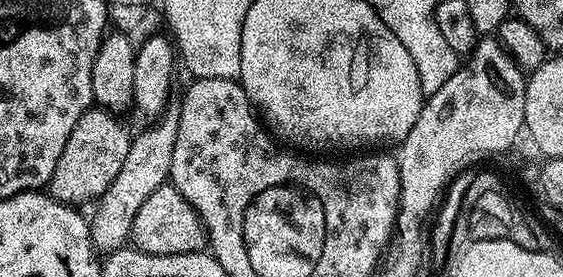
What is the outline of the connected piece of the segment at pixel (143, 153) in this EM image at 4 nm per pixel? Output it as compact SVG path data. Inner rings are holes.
M170 104L146 130L132 135L127 160L119 168L119 176L111 180L107 192L96 203L97 211L88 219L93 248L98 255L108 256L122 249L130 241L129 233L135 224L135 212L143 208L143 200L155 192L155 188L170 181L171 156L175 152L175 136L179 136L180 105Z

